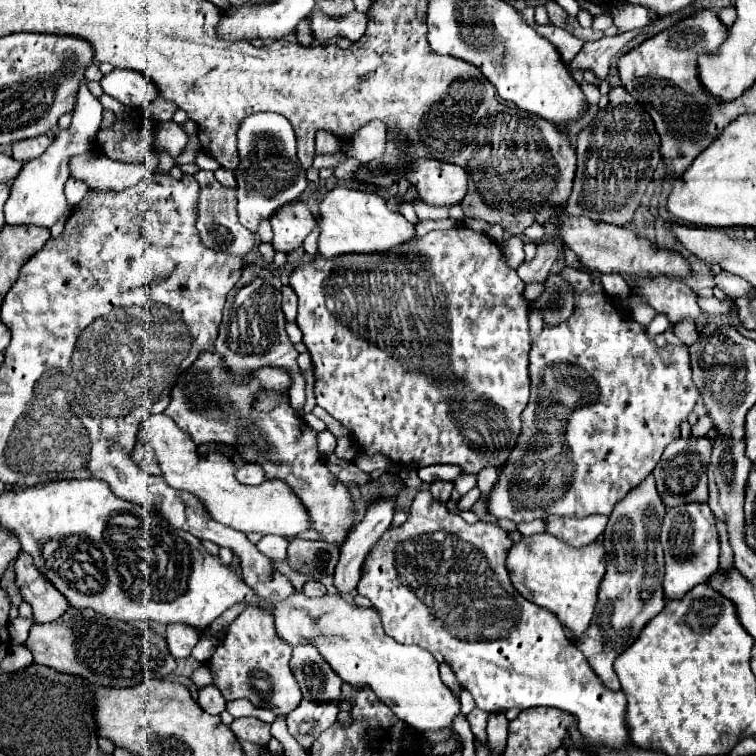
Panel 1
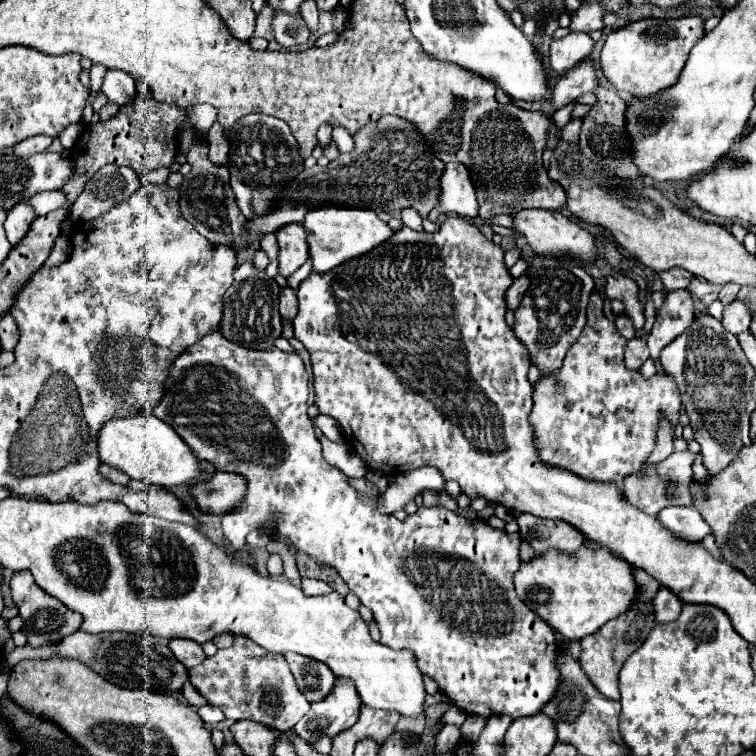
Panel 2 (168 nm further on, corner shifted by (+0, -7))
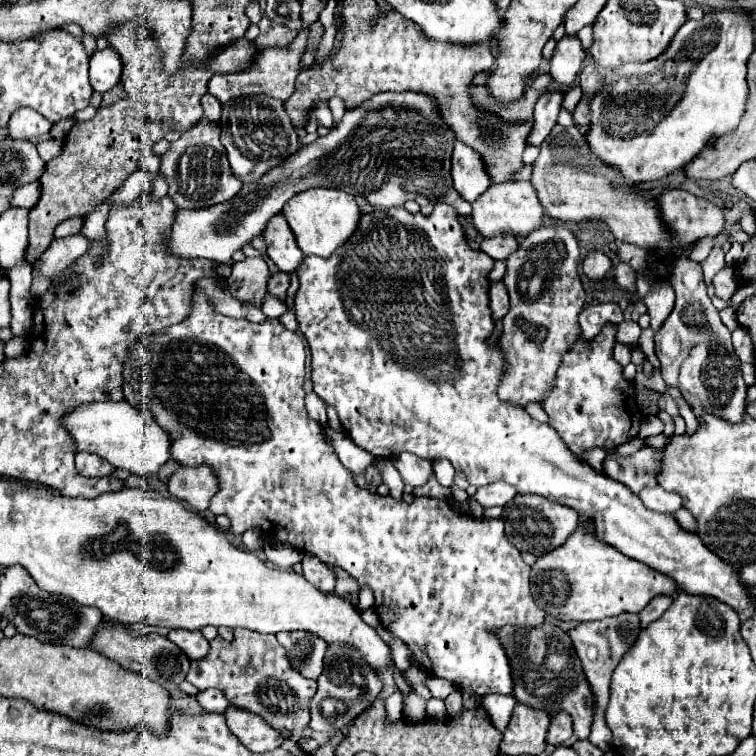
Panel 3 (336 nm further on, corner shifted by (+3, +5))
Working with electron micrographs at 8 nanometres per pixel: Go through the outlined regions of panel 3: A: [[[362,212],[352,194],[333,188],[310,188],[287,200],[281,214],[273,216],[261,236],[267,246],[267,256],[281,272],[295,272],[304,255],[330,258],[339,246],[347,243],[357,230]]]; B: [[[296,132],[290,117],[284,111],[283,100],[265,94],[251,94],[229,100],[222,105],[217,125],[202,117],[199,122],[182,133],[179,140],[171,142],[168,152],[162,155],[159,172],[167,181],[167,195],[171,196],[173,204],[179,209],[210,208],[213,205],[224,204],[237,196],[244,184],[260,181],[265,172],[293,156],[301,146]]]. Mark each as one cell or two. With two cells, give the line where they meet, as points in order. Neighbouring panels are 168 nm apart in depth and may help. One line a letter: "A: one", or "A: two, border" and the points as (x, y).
A: two, border (281, 214), (287, 221), (297, 247), (305, 254)
B: two, border (218, 124), (220, 129), (219, 140), (225, 150), (229, 168), (243, 184)

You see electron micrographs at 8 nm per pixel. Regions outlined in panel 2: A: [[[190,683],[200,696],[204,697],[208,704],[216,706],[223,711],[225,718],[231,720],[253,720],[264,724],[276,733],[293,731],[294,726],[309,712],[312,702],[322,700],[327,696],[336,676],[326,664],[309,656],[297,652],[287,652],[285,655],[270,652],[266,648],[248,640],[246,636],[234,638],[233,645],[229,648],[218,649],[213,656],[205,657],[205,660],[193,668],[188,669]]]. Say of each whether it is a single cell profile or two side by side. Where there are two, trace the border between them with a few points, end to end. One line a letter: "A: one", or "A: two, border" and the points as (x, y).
A: two, border (284, 655), (298, 689), (311, 702)

